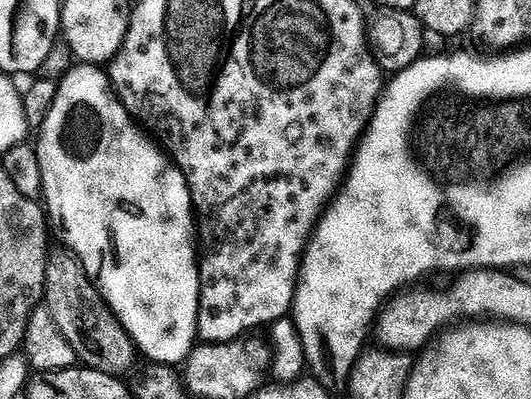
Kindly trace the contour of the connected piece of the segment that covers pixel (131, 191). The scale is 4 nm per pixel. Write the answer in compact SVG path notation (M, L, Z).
M73 65L62 78L58 86L58 95L50 105L45 123L39 127L41 140L35 143L39 165L42 167L43 199L47 204L47 211L54 219L61 219L61 227L65 230L68 246L83 264L86 272L94 271L95 282L105 297L110 309L117 314L117 319L125 326L133 342L137 344L138 352L149 359L154 359L157 365L184 364L190 351L199 339L199 320L201 317L201 269L199 266L199 251L195 246L195 208L193 194L189 192L189 183L185 174L172 158L138 124L132 115L117 98L117 93L110 83L108 74L97 65Z

